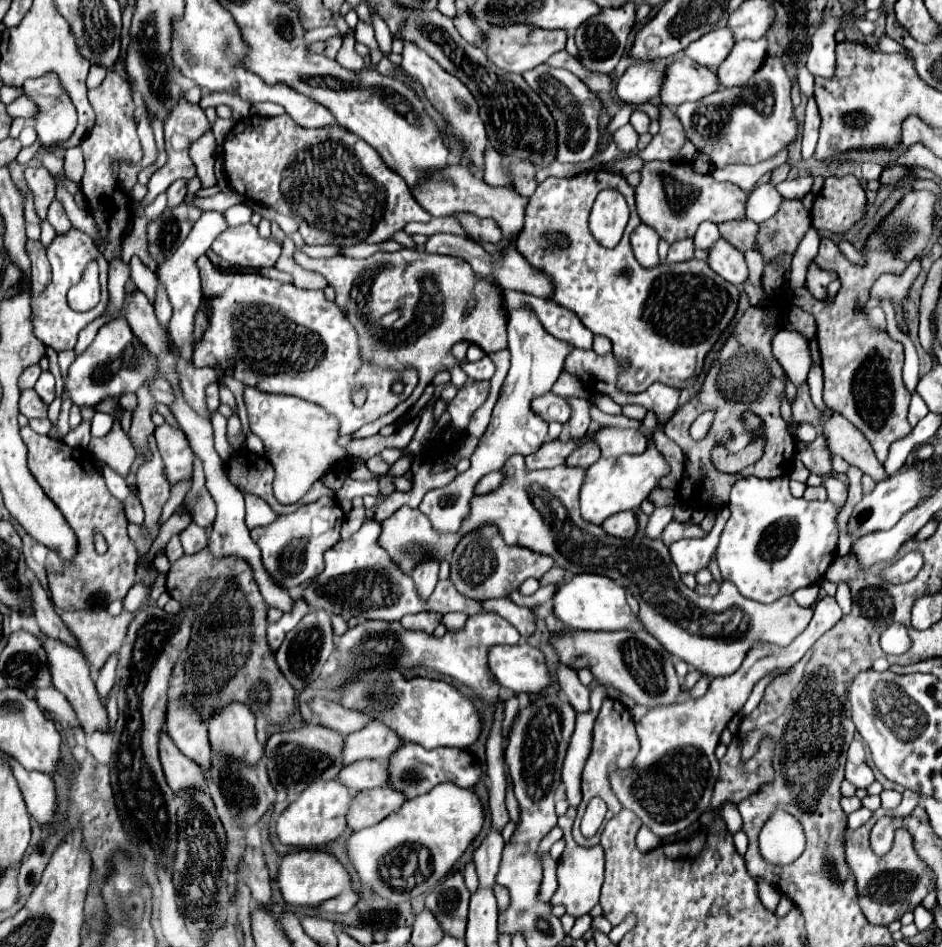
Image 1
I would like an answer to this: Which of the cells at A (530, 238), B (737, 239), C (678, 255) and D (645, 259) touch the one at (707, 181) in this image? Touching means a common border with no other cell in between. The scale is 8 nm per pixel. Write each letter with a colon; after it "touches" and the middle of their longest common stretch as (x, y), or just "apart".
A: touches (635, 206)
B: touches (731, 221)
C: touches (681, 239)
D: touches (652, 228)

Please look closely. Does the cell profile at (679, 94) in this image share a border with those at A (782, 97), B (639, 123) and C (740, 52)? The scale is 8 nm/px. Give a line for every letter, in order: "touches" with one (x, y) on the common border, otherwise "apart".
A: touches (698, 99)
B: apart
C: touches (718, 78)

